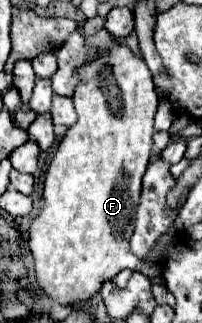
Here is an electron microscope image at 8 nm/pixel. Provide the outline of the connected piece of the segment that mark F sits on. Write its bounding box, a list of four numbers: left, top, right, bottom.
[28,44,158,306]

